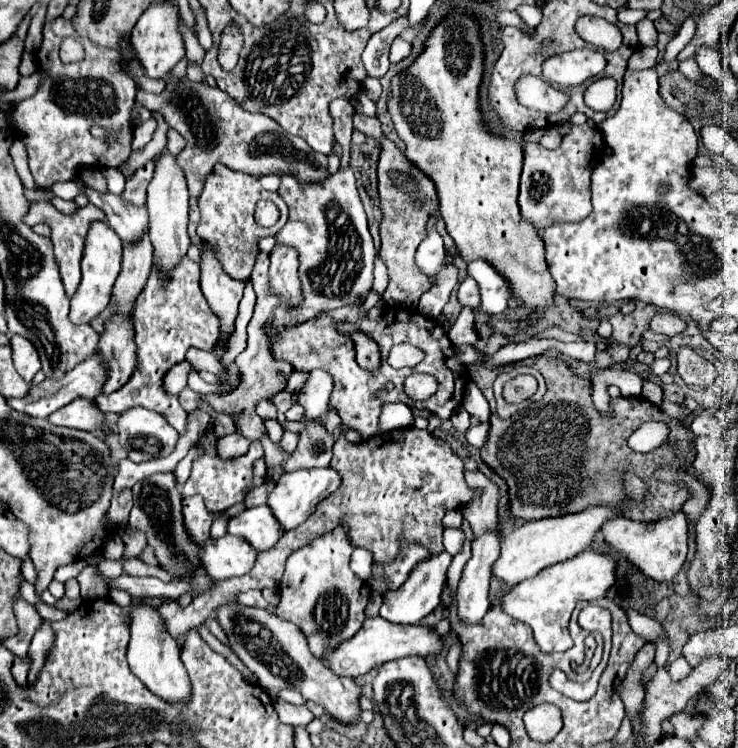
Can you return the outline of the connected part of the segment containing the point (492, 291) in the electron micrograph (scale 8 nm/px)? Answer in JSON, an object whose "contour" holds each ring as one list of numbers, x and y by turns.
{"contour":[[474,260,468,264,468,274,478,280,482,292,482,312,500,314,506,310,512,290,508,280,486,260]]}

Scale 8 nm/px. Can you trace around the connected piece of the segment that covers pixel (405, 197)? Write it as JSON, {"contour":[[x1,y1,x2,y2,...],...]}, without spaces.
{"contour":[[390,140,382,142,382,154,378,162,378,190,380,190,380,210,382,210,382,224,380,224,380,250,382,260,386,260,390,284,384,292,386,304,398,304,402,308,416,308,420,296,430,290,432,278,426,276,415,264,415,254,420,242,426,238,426,222,430,216,438,214,438,194,432,180,406,158,406,154]]}

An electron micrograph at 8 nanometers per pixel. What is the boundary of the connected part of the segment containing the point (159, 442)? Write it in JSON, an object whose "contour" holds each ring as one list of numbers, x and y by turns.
{"contour":[[132,408,118,418,120,444,134,462,146,462,156,456,168,456,174,452,178,432,152,410]]}

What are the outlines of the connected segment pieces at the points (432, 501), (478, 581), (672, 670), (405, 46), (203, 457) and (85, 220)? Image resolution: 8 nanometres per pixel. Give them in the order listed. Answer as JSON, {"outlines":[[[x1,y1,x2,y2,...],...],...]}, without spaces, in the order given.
{"outlines":[[[416,428,392,430,392,432,378,434,378,436,370,438,370,440,364,440,360,444,350,444,344,436,340,436,340,440,334,444,332,468,338,468,338,474,342,476,342,484,338,486,338,490,334,494,330,494,326,500,322,500,318,504,316,512,304,524,300,524,298,528,294,528,290,532,284,532,282,538,278,540,278,544,274,544,274,548,260,552,258,558,256,558,254,568,246,576,240,576,240,578,234,578,234,580,212,582,212,586,206,592,196,594,194,600,186,608,180,608,180,604,176,600,164,602,158,608,158,614,162,616,164,626,166,626,166,630,170,632,172,638,178,640,188,630,192,630,196,626,202,626,208,620,216,620,216,610,220,606,224,606,224,604,236,604,240,592,262,590,262,588,268,588,268,586,278,586,282,582,280,578,284,578,284,574,282,576,282,566,284,566,286,558,294,550,298,550,298,548,310,544,312,540,316,540,318,536,322,536,326,532,332,532,338,524,346,524,348,526,352,544,358,546,358,548,370,550,374,554,374,562,376,564,392,562,396,558,396,552,398,552,402,540,416,542,416,544,428,548,430,554,440,554,440,552,445,550,443,546,444,528,442,525,444,514,448,510,462,508,474,496,474,492,464,482,462,460,450,450,450,446,444,440,432,436,428,430,416,430]],[[500,528,486,532,472,542,472,558,466,562,458,590,456,590,456,610,458,620,464,624,478,624,490,608,488,586,490,586,490,566,498,558]],[[678,658,674,660,670,666,668,666,668,674,673,678,673,680,681,680,690,674,690,664,686,662,686,658]],[[400,37,394,38,394,42,390,44,390,62,400,62,408,54,410,54,410,44]],[[204,430,196,442,196,446,200,446,204,452,192,462,192,474,188,478,188,482,184,484,182,488,182,496,194,496,194,494,200,494,206,502,206,508,210,512,222,512,238,502,244,502,244,496,248,492,248,488,252,486,252,466,254,466,254,460,262,458,264,456,264,448,262,444,256,440,250,444,250,450,244,454,244,456,238,456,234,460,224,460,218,456,216,452,216,444,218,444,218,438,214,434,210,434,208,430]],[[36,202,30,206,30,212,26,214,26,224,34,226,40,222,46,222,50,228,52,228,52,244,54,247,54,254,56,262,58,262,60,276,64,280,64,288,66,288,66,294,72,296,80,284,80,260,82,260,82,244,84,244,84,238,86,238,86,232,90,228,90,222,92,220,104,220,104,212,100,208,94,208,94,206,86,206,86,208,80,208,72,214,62,214,58,212,52,204,48,202]]]}

